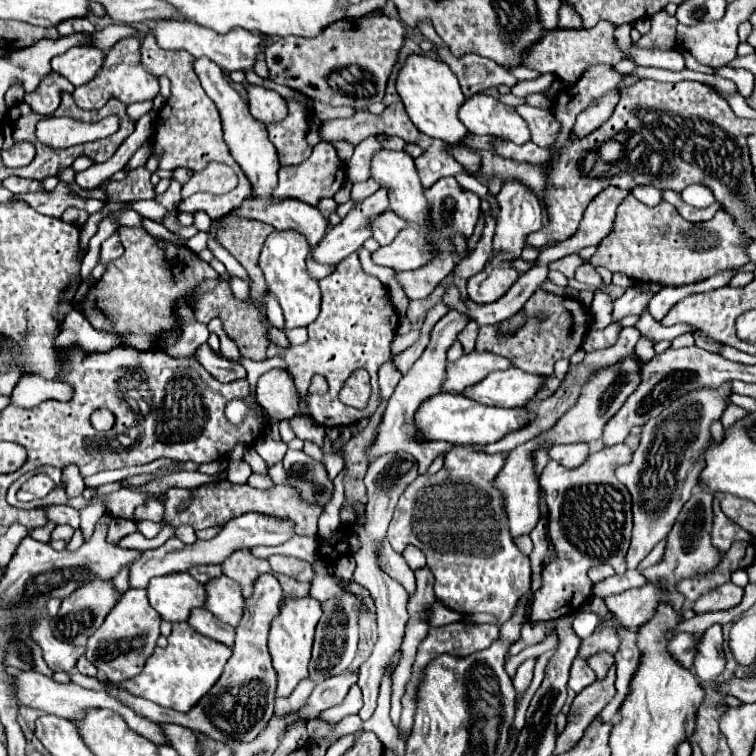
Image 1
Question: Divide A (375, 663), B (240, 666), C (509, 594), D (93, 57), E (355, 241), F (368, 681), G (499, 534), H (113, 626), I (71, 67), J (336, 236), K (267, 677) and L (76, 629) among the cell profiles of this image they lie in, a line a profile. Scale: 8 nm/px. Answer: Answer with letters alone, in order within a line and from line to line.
A F
B K
C G
D I
E J
H
L

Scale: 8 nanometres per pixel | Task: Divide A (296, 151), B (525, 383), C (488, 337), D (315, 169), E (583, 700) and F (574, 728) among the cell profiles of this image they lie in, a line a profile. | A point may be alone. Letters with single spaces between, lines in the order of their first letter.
A
B
C
D
E F

